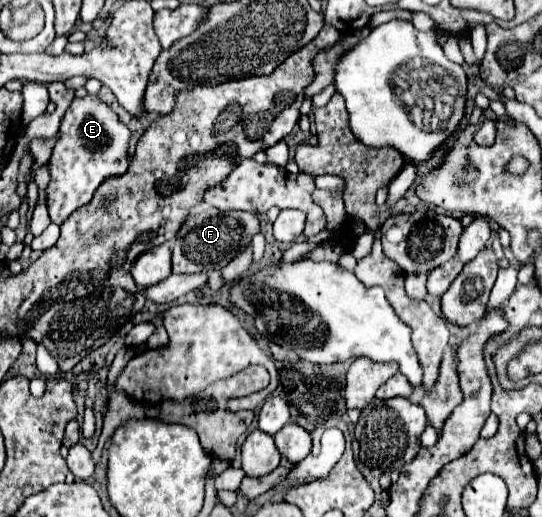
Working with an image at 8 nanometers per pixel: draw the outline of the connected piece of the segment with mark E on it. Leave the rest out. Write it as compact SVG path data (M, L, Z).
M86 94L70 104L60 122L58 140L48 162L50 182L46 186L46 206L54 224L62 224L76 208L88 204L104 180L124 176L124 172L128 172L128 144L128 126L104 100Z

